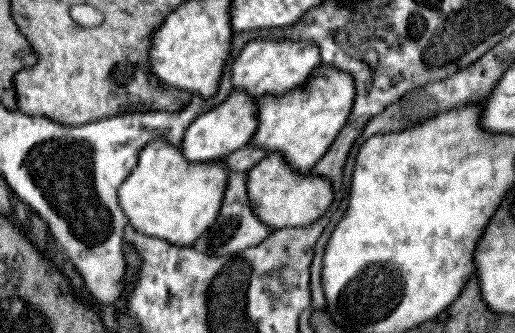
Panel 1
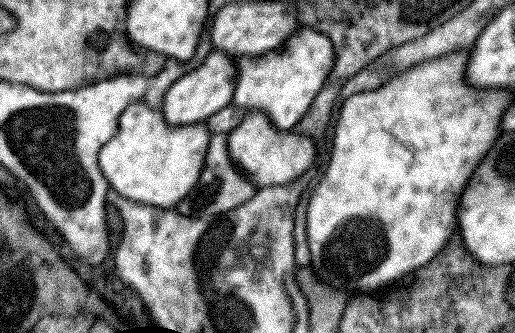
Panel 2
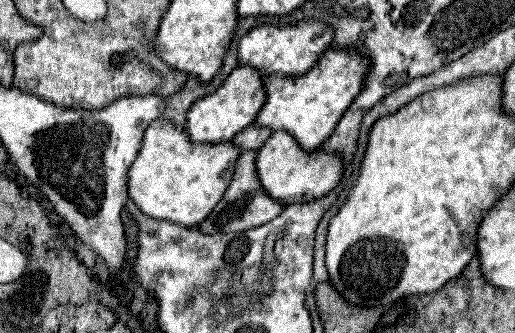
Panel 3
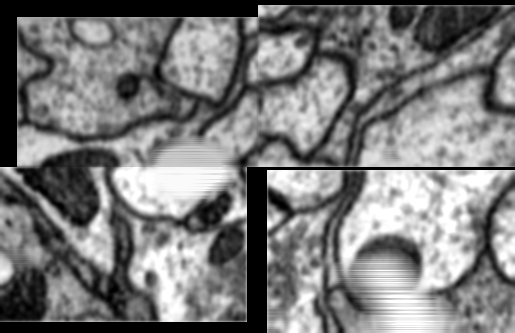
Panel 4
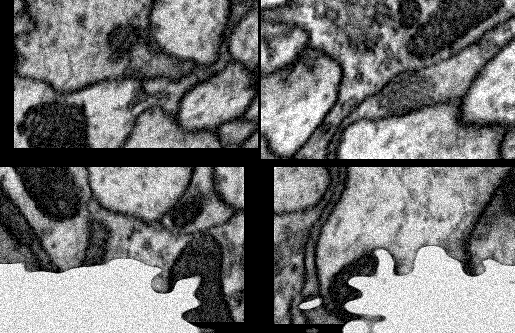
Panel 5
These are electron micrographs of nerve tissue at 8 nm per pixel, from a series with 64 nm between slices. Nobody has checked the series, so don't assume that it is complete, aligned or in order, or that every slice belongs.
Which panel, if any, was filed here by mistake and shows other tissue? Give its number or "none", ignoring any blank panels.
none

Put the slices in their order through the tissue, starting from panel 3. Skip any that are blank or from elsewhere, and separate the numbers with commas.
3, 4, 2, 1, 5

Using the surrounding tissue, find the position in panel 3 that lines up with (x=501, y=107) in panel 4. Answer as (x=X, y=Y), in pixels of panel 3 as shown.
(x=503, y=117)

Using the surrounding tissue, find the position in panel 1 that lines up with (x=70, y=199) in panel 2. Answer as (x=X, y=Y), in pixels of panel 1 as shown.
(x=93, y=232)

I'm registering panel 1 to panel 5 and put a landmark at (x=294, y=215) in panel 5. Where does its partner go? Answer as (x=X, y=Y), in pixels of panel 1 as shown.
(x=293, y=235)

